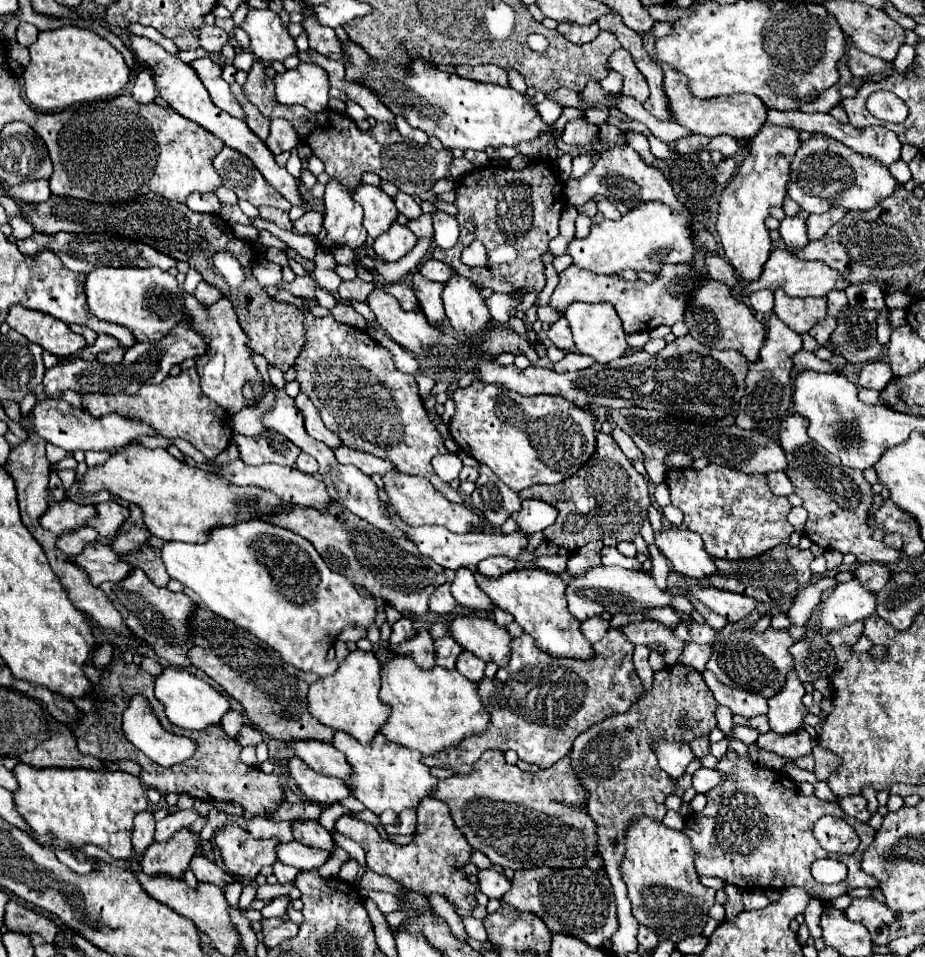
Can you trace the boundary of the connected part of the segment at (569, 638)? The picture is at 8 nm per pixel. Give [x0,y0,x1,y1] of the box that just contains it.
[468,565,592,659]

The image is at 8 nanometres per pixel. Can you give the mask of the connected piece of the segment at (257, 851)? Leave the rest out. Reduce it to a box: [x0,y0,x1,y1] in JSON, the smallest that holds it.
[214,825,278,879]

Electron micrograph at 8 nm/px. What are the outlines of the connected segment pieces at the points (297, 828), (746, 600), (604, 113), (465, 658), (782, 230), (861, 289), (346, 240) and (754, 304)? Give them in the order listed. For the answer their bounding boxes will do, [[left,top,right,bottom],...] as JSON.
[[292,821,334,851],[688,587,758,621],[586,107,610,125],[456,651,486,681],[778,217,808,250],[845,283,884,309],[324,179,366,247],[749,289,774,314]]

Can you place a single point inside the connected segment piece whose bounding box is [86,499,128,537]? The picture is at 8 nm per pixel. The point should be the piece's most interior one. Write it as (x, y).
(109, 516)

